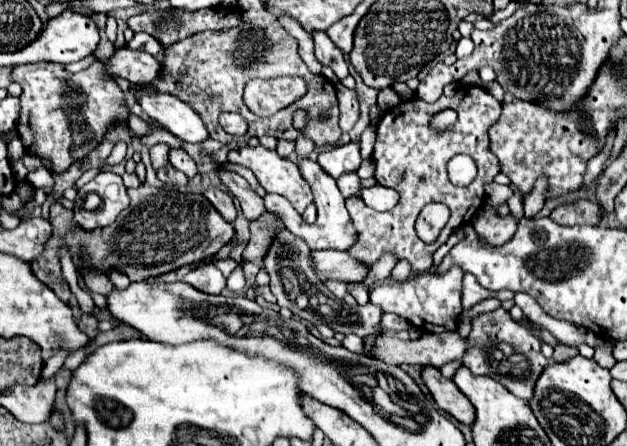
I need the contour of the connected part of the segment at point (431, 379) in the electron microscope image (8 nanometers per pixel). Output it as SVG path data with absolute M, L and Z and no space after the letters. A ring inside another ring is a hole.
M424 367L422 379L424 379L426 387L430 389L436 405L442 411L450 413L456 421L472 427L472 423L476 421L474 407L468 401L468 397L462 391L458 391L458 387L450 379L442 377L442 373L436 367Z

